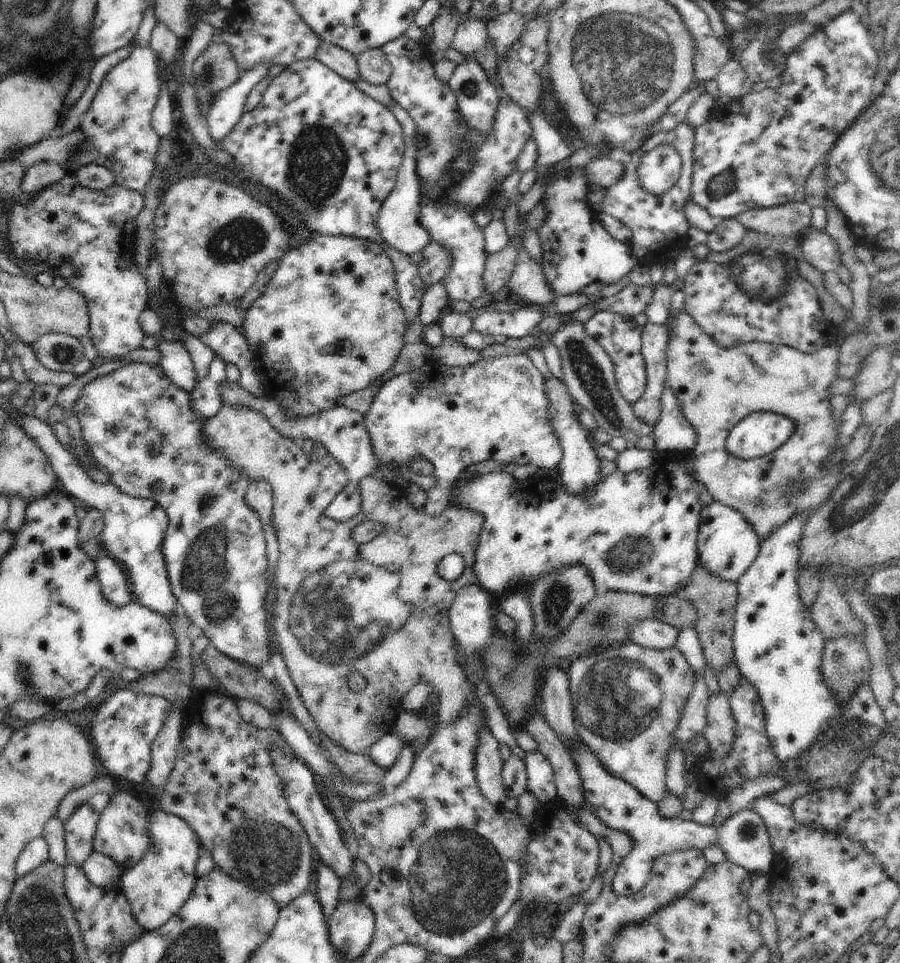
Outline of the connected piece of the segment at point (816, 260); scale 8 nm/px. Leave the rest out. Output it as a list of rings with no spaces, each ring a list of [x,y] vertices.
[[[825,230],[806,231],[806,238],[802,240],[801,248],[804,260],[824,274],[828,270],[836,271],[842,264],[838,242]]]

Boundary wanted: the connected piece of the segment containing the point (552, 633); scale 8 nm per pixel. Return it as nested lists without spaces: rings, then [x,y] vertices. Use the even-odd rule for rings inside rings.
[[[574,565],[563,569],[560,573],[549,573],[530,585],[529,603],[534,617],[535,640],[550,643],[557,639],[600,591],[593,584],[585,566]]]

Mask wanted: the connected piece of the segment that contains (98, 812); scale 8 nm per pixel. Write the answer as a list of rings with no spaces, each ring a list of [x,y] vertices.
[[[102,793],[93,796],[83,804],[64,825],[65,851],[68,865],[81,867],[92,854],[94,835],[102,816],[112,797]]]

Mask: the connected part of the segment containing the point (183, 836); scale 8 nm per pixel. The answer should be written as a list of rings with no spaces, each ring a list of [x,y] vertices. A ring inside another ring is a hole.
[[[164,812],[153,813],[149,832],[151,846],[148,852],[137,865],[123,870],[117,890],[128,899],[135,919],[144,930],[153,931],[166,924],[189,899],[198,879],[195,870],[202,844],[185,820]]]

